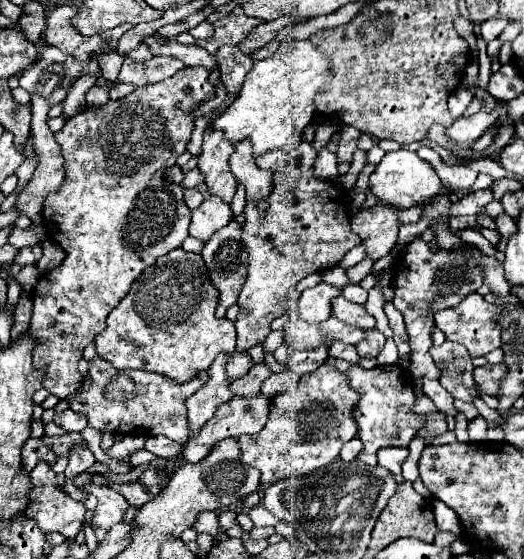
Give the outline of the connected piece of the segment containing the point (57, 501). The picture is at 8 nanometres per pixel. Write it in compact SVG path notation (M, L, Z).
M37 463L37 467L29 473L31 475L31 491L29 491L29 507L27 507L27 517L35 519L39 529L45 533L57 531L65 535L67 539L75 539L75 535L81 531L85 523L87 509L83 503L71 499L59 485L57 485L57 473L47 465L47 463Z

